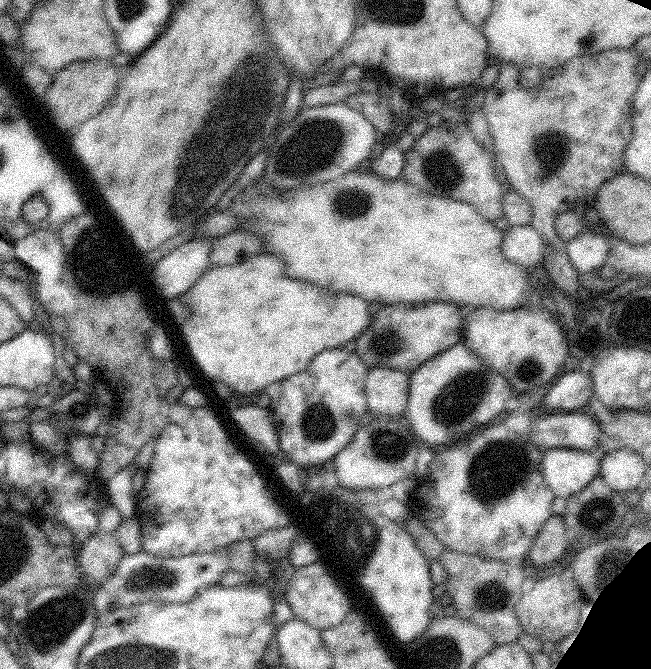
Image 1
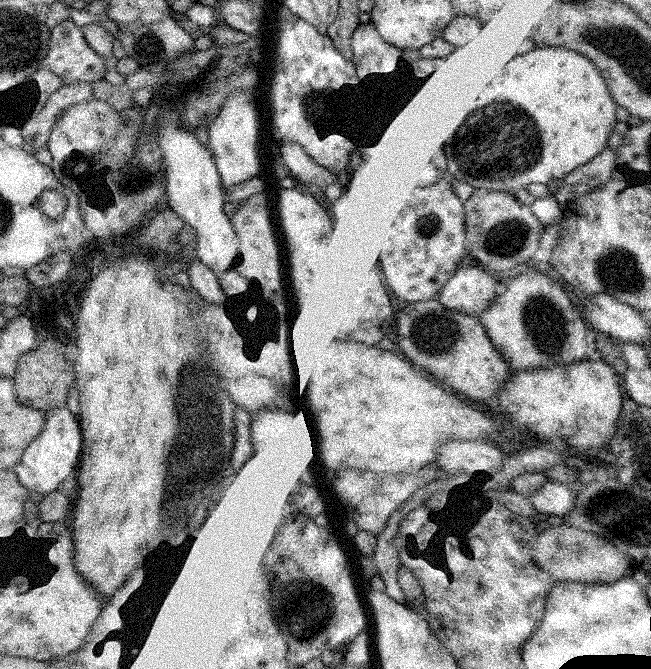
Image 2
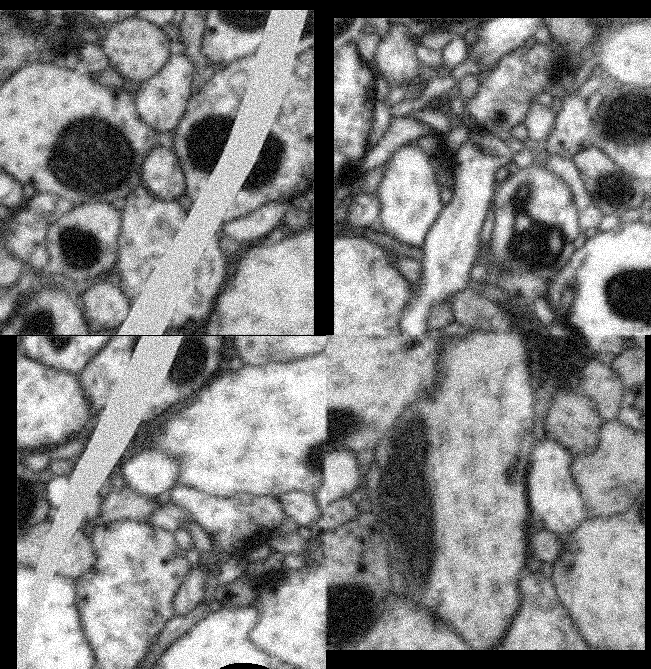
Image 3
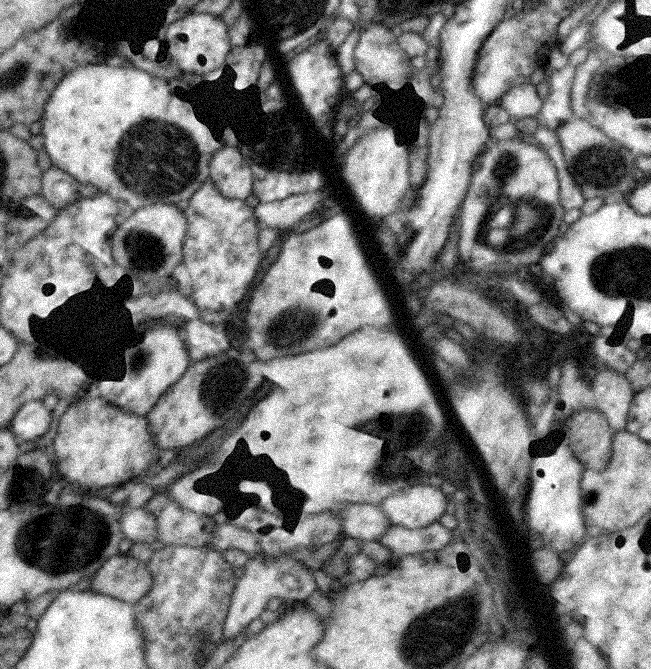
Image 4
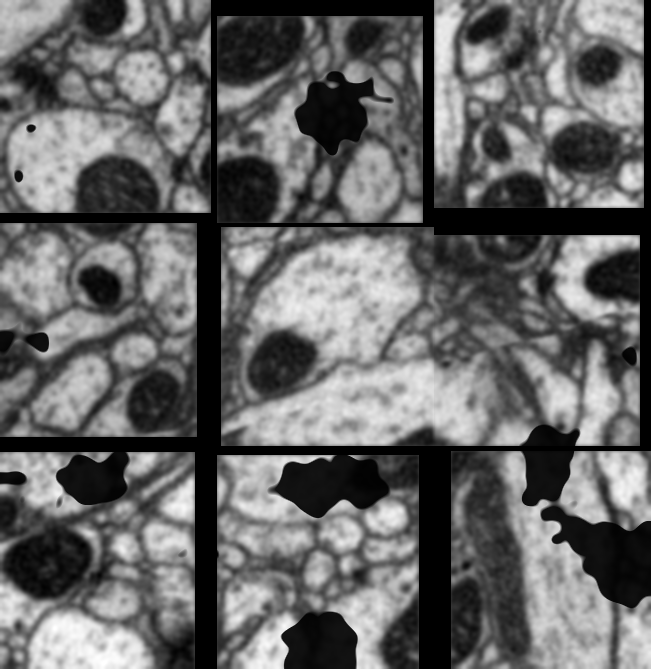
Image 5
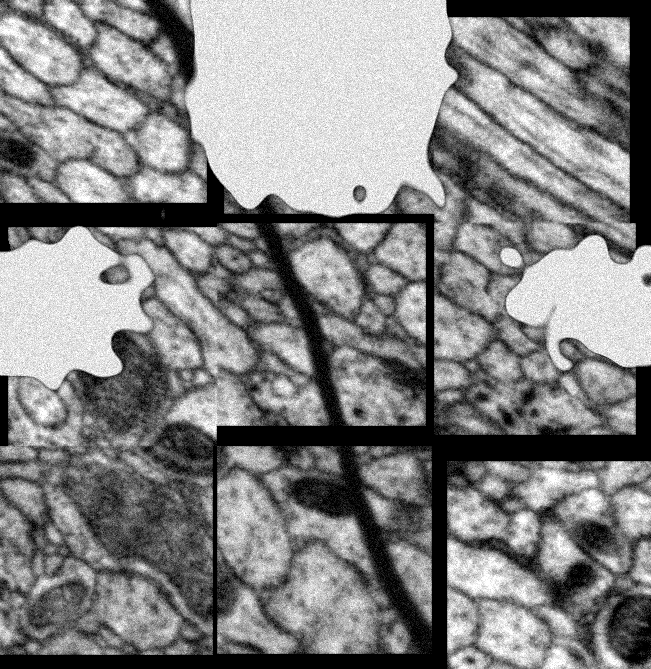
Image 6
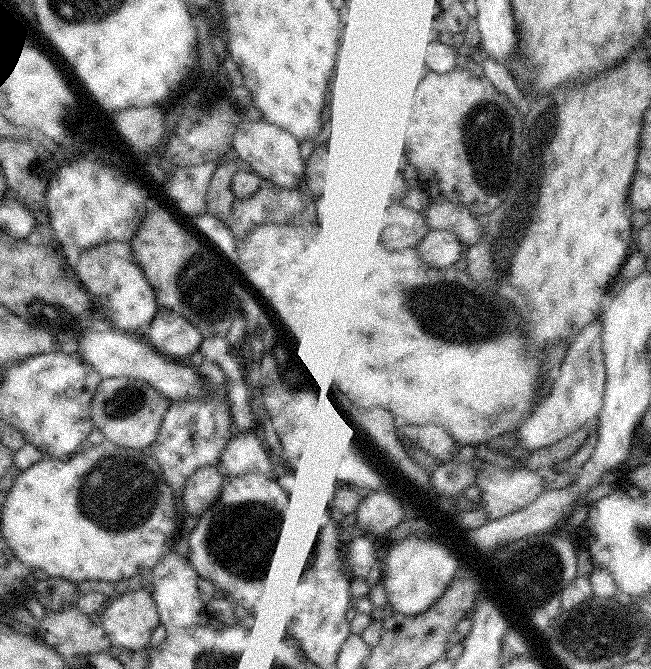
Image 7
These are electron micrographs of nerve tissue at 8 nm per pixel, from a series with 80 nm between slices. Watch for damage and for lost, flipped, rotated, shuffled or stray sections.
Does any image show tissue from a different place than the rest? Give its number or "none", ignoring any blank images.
6

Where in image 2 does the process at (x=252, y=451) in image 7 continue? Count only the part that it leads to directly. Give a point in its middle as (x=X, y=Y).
(x=302, y=169)

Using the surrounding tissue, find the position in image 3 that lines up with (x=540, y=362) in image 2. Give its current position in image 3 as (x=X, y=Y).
(x=63, y=359)

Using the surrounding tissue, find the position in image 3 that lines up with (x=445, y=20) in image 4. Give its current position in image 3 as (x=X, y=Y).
(x=465, y=37)

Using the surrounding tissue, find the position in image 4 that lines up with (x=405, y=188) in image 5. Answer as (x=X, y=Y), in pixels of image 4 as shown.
(x=411, y=166)

